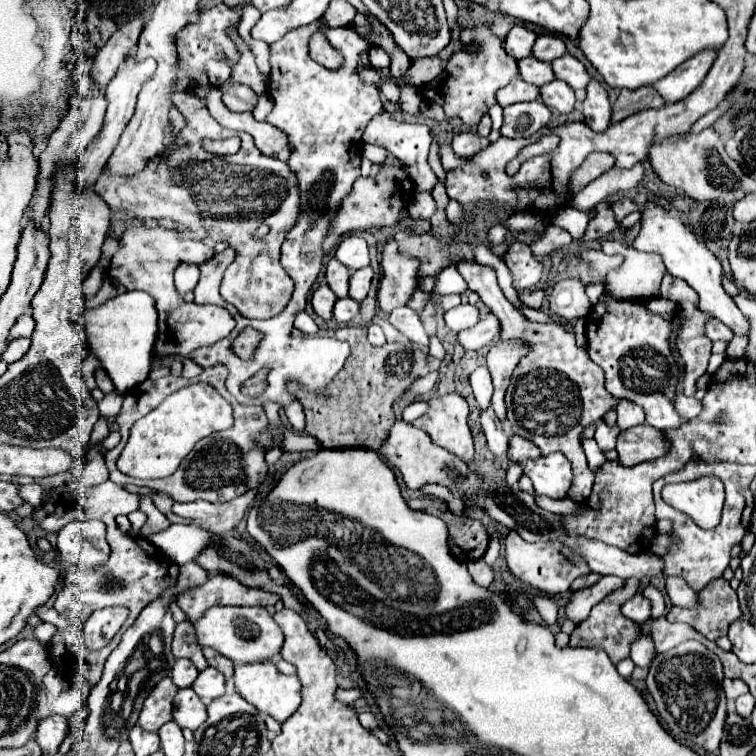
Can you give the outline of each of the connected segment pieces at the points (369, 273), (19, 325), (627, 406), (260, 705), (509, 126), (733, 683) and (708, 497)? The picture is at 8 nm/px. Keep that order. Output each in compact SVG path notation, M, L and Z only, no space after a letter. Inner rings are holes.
M371 266L353 272L353 276L349 280L349 298L353 298L355 302L363 302L367 292L369 292L371 278L373 278L373 268Z
M25 314L23 318L19 318L19 322L15 322L15 326L11 328L11 338L19 338L19 336L31 336L35 328L35 320L31 318L31 314Z
M629 400L617 402L617 426L621 430L639 426L639 424L643 424L643 420L645 420L645 412L641 406L637 406L635 402L629 402Z
M271 660L235 666L235 684L237 684L237 692L249 704L253 704L257 710L267 712L269 716L277 718L279 722L285 722L295 712L295 708L299 708L299 702L301 702L301 682L299 682L299 678L279 672L277 666Z
M541 100L511 104L503 114L501 134L507 138L529 138L551 120L551 110Z
M725 678L725 680L723 680L723 692L725 692L727 698L735 700L735 698L747 694L747 692L749 692L749 686L745 686L743 680L731 680L731 678Z
M703 476L683 484L667 484L661 490L661 498L675 510L691 516L703 530L711 530L721 520L725 492L723 482L717 476Z

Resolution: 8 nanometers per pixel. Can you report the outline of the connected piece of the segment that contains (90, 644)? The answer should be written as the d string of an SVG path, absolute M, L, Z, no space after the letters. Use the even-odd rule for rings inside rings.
M101 608L89 616L83 628L83 642L89 650L105 648L127 620L127 608Z

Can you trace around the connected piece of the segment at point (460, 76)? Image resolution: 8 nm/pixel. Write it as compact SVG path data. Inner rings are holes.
M483 24L481 28L465 28L459 40L461 44L477 42L479 50L475 54L463 52L463 50L451 54L445 66L445 80L439 84L437 94L439 94L439 104L445 108L447 116L459 116L467 126L475 126L481 120L481 116L487 114L487 110L493 104L497 104L495 92L519 76L519 66L517 66L517 60L505 52L503 38L501 40L495 38L489 24ZM469 36L475 36L475 38L469 40Z

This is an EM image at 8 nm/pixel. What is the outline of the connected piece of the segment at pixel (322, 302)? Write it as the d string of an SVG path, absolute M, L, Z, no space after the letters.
M319 284L313 292L311 298L311 306L315 310L315 314L323 320L331 320L333 318L333 304L335 304L335 294L329 290L327 284Z

